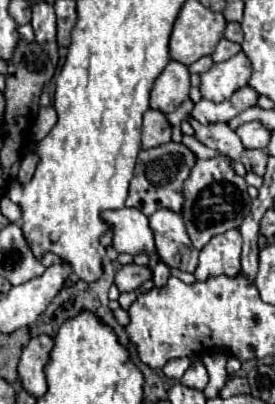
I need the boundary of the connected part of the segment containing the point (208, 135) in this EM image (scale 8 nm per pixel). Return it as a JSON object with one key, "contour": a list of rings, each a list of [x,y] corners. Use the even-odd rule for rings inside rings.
{"contour":[[[190,119],[190,123],[192,123],[194,131],[196,131],[196,139],[202,141],[206,147],[216,149],[218,153],[230,157],[232,161],[240,159],[240,153],[244,151],[244,145],[242,145],[240,137],[226,123],[200,125],[194,119]]]}

